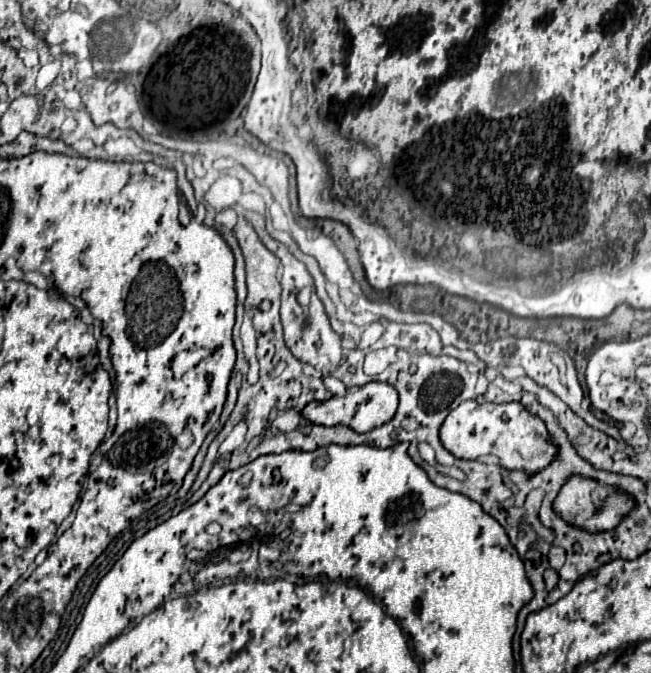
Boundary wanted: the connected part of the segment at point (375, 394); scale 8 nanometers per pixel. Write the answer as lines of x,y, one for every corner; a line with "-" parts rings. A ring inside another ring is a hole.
369,382
357,390
347,392
345,396
333,396
325,402
309,402
303,408
303,416
311,422
311,424
323,424
323,426
349,426
355,432
369,432
371,428
385,424
387,420
391,420
391,416
397,410
397,390
391,384
383,384
383,382

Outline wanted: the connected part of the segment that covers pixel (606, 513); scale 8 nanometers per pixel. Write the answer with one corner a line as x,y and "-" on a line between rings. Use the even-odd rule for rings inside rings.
573,474
565,480
565,484
561,486
557,498
553,500
553,510
571,526
575,528
581,528
589,534
597,534
597,532
609,532
613,530
635,506
635,500
629,492
623,492
623,490
615,490
615,488
609,488
607,492
607,498
597,506
593,500
591,500
591,492
597,488
597,480
593,478
585,478
581,474

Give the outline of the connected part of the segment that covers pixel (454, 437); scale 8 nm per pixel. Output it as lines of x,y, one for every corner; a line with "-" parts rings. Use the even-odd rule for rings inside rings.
467,400
445,418
439,430
439,438
455,458
477,460
481,456
497,456
503,468
523,470
529,476
545,470
559,452
557,444
551,442
551,434
545,422
539,416
531,414
527,408
523,408
523,404
519,402
481,404
477,400

